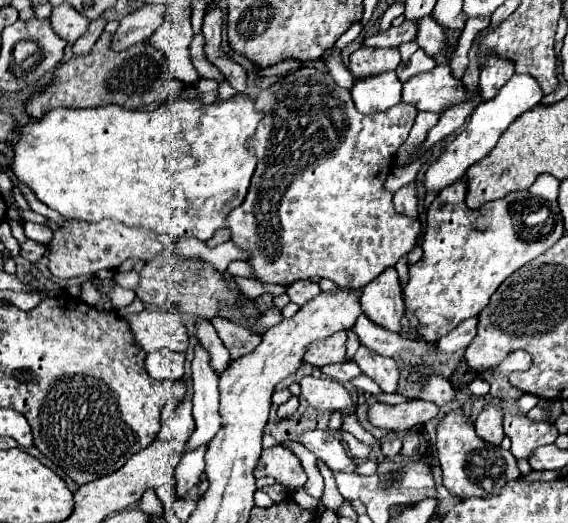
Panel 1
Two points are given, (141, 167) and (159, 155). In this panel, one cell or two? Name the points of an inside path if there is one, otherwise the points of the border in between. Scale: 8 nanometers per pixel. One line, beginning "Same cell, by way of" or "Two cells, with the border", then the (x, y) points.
Same cell, by way of (149, 162)

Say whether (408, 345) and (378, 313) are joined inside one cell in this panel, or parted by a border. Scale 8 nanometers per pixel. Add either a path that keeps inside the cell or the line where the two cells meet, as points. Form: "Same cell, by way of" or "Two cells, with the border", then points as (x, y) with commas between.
Two cells, with the border (363, 315), (367, 316), (374, 324), (377, 324), (379, 327), (385, 328), (390, 332), (395, 332), (396, 334), (403, 333)

